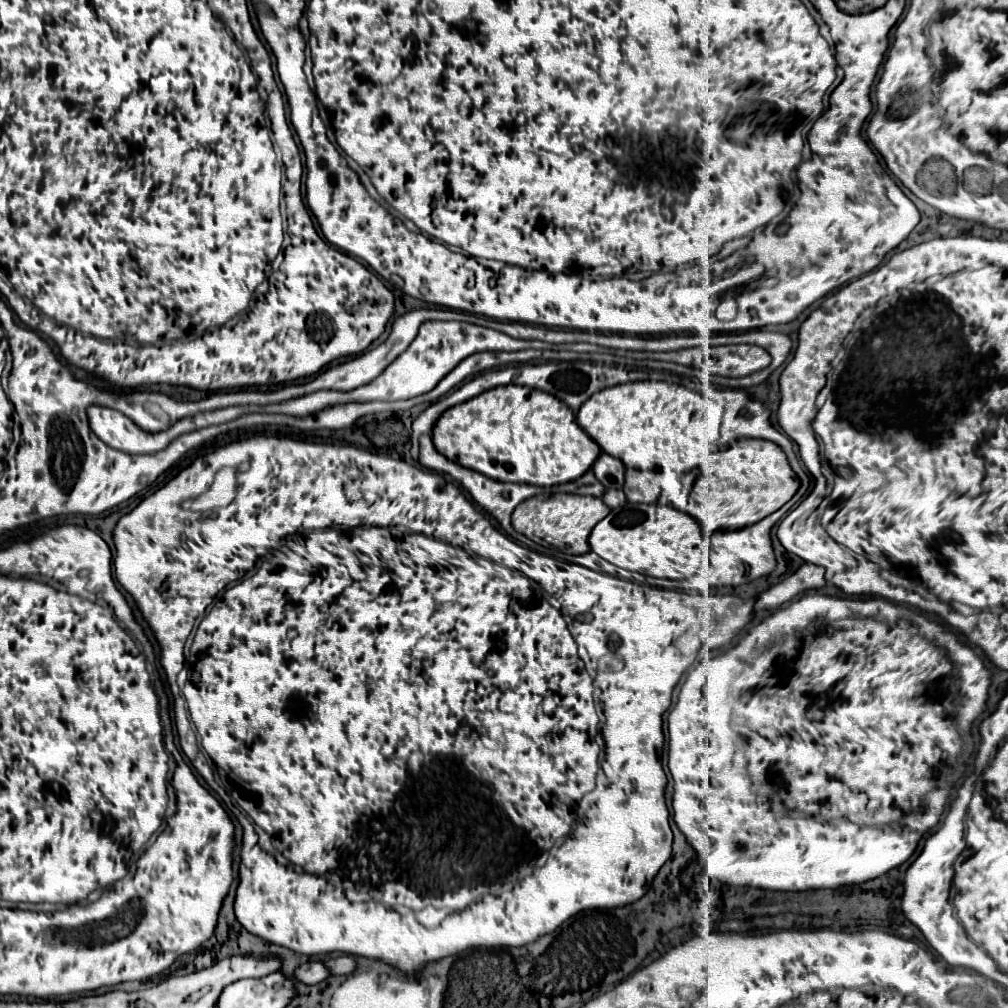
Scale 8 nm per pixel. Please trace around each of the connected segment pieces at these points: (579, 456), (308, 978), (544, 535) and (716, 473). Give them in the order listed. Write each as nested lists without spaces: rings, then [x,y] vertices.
[[[508,384],[446,410],[434,430],[436,450],[498,482],[556,486],[586,474],[602,454],[600,446],[578,426],[574,412],[556,396]]]
[[[314,960],[314,962],[306,962],[296,970],[296,980],[304,982],[304,984],[318,984],[322,980],[326,980],[332,972],[328,970],[328,966],[324,966],[324,960]]]
[[[550,494],[550,496],[534,496],[520,506],[516,506],[512,514],[512,526],[516,532],[524,534],[526,538],[534,540],[540,546],[554,548],[566,554],[586,554],[590,550],[588,536],[592,528],[606,518],[610,508],[602,502],[602,498],[594,496],[578,496],[578,494]]]
[[[736,440],[730,448],[716,452],[712,464],[702,466],[702,474],[690,492],[686,514],[700,522],[702,534],[708,538],[716,530],[736,530],[760,522],[782,508],[798,488],[800,480],[780,446],[768,440]]]

